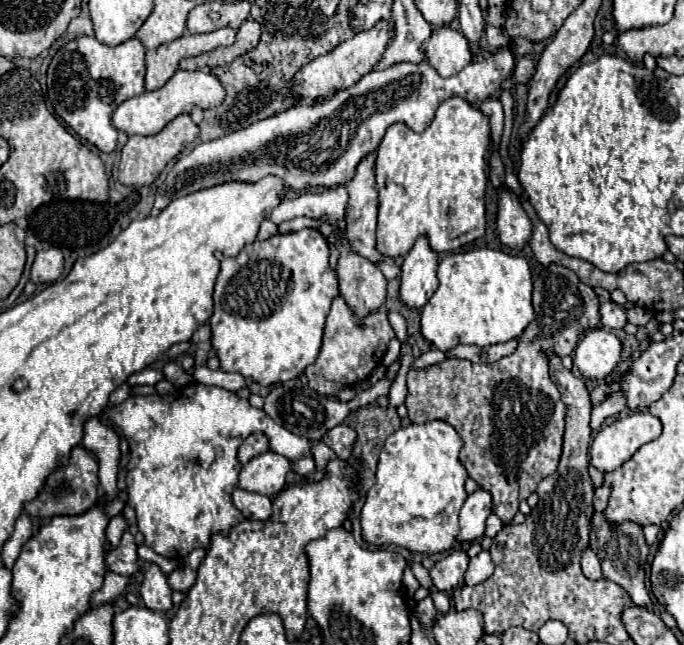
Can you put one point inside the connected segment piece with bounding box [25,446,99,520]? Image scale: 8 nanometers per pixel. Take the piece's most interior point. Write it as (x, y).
(71, 490)

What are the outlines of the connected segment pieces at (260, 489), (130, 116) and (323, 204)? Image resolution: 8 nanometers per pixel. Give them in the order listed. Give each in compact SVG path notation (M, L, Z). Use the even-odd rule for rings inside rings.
M263 452L255 460L247 462L239 472L239 488L257 492L263 496L279 494L285 486L287 472L291 470L291 462L275 452Z
M177 70L163 88L159 88L155 92L143 92L139 96L129 98L123 104L119 104L117 110L111 116L111 124L117 130L123 130L129 136L133 136L133 134L151 136L151 134L161 132L165 128L165 124L171 122L173 118L177 118L179 114L187 114L195 106L199 106L199 108L213 108L221 100L223 100L223 86L219 84L217 76L205 74L201 70L195 70L195 72Z
M345 186L325 188L323 192L303 192L295 200L285 200L281 206L277 206L271 214L271 220L275 224L281 224L283 220L289 218L323 218L333 226L333 232L339 234L341 230L337 228L337 224L345 214L345 206L347 206Z

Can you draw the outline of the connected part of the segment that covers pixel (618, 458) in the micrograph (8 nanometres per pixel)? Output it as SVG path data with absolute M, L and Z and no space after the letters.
M649 412L629 414L597 432L591 444L591 464L601 472L611 472L659 434L661 422L657 416Z

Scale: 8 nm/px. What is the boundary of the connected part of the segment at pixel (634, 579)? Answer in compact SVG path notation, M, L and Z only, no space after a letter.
M595 514L593 522L591 522L589 546L601 560L603 576L607 580L619 584L623 590L627 590L627 594L631 596L635 606L651 608L653 602L645 588L645 562L649 556L649 546L645 544L643 528L639 528L639 524L619 524L619 528L611 528L611 524L607 524L603 520L603 514Z

